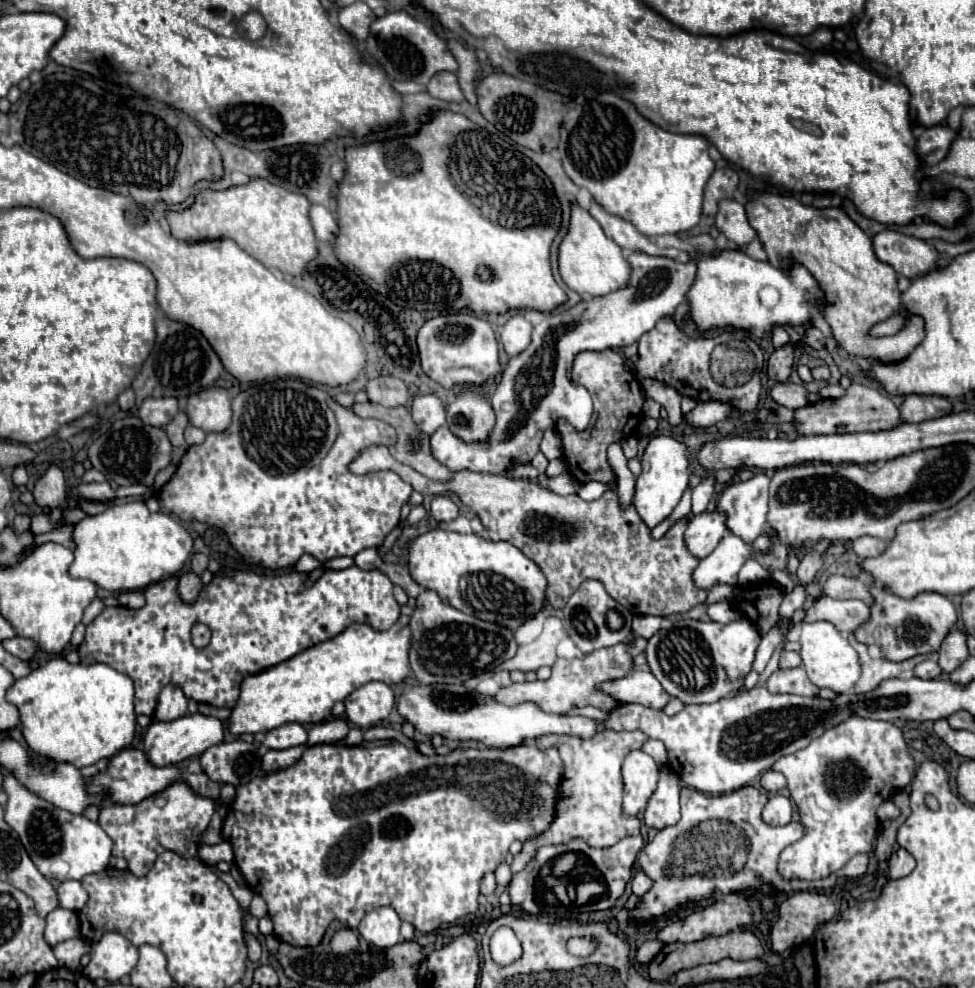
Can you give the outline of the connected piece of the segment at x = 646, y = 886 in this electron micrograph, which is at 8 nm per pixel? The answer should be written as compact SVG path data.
M637 871L633 877L633 893L637 897L643 897L651 887L653 887L653 881L643 871Z

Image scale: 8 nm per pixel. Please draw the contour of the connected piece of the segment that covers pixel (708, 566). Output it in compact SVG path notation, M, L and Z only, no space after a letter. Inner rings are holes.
M727 533L717 545L717 549L709 557L699 561L693 571L693 583L705 591L711 591L711 587L719 583L735 585L741 565L749 557L753 557L755 551L767 551L769 545L769 535L759 535L753 545L745 545L739 537Z

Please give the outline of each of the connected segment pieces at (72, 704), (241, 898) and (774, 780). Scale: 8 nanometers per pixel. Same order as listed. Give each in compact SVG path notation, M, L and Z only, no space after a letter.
M55 657L17 679L7 691L7 701L21 713L21 731L27 745L57 763L71 763L81 769L117 755L135 737L133 681L105 663L73 665L63 657Z
M213 865L211 867L227 885L229 885L229 889L231 889L231 893L233 893L233 897L239 901L239 907L241 907L241 913L243 913L243 927L245 927L245 923L247 923L247 907L249 907L249 903L251 903L251 897L253 897L253 893L251 893L251 889L247 887L247 885L243 885L243 883L235 883L235 879L231 877L231 875L225 875L225 873L219 873L217 871L217 867Z
M765 771L761 775L761 787L765 791L769 791L769 793L777 793L777 791L781 791L785 787L785 777L781 773L777 773L777 771Z

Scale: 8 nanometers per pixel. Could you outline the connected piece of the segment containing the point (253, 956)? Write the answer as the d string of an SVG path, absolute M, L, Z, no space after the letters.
M245 929L245 943L247 943L247 949L249 949L249 959L251 961L259 961L261 959L261 953L263 953L263 947L261 947L259 937L255 937L253 933L249 933Z

